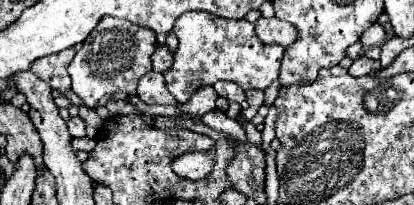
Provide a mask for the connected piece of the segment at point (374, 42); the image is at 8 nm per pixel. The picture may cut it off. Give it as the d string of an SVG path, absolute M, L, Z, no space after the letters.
M373 24L373 26L367 28L367 30L361 34L361 38L359 38L359 42L363 44L363 48L379 46L383 40L385 40L385 30L383 30L381 24Z

